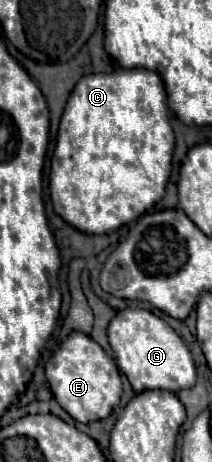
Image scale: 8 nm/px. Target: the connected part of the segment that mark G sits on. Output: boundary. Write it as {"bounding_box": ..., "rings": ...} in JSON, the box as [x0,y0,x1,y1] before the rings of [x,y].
{"bounding_box":[108,308,196,392],"rings":[[[126,308],[118,312],[108,326],[108,342],[112,346],[118,368],[130,380],[134,392],[144,390],[168,390],[180,392],[194,388],[196,366],[184,340],[150,310]]]}

